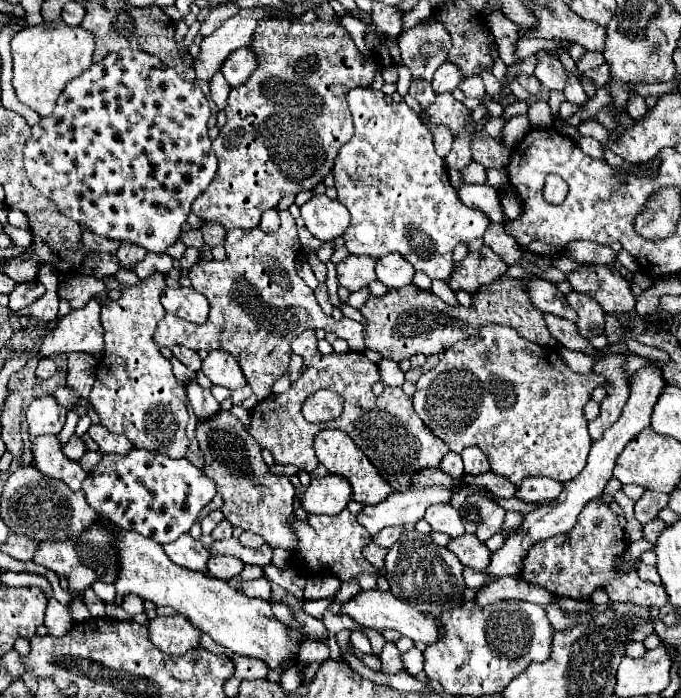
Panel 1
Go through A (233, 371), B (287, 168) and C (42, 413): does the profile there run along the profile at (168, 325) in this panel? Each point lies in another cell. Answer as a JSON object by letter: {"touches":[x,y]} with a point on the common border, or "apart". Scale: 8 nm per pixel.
{"A":{"touches":[233,359]},"B":{"touches":[242,229]},"C":"apart"}

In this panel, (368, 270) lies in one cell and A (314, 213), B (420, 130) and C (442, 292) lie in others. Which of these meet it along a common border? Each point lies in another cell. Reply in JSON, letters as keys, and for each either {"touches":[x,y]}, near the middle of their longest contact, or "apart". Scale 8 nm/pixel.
{"A":"apart","B":{"touches":[363,255]},"C":"apart"}

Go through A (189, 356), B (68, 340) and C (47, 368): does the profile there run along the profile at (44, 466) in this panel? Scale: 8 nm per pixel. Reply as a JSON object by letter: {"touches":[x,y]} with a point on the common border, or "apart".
{"A":"apart","B":"apart","C":"apart"}

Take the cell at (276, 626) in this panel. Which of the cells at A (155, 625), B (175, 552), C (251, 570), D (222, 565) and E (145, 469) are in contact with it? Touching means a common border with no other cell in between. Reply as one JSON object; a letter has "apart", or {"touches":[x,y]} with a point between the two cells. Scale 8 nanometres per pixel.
{"A":{"touches":[189,620]},"B":{"touches":[182,566]},"C":{"touches":[232,586]},"D":{"touches":[219,578]},"E":{"touches":[142,535]}}

